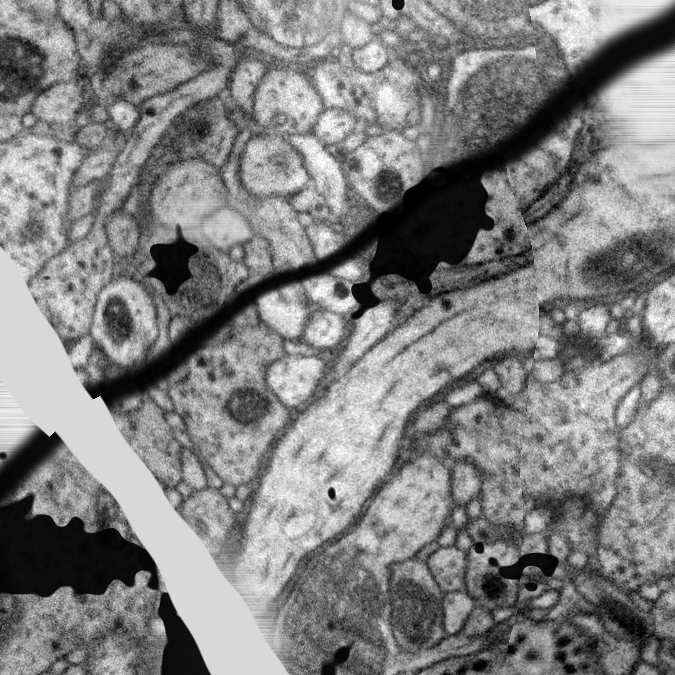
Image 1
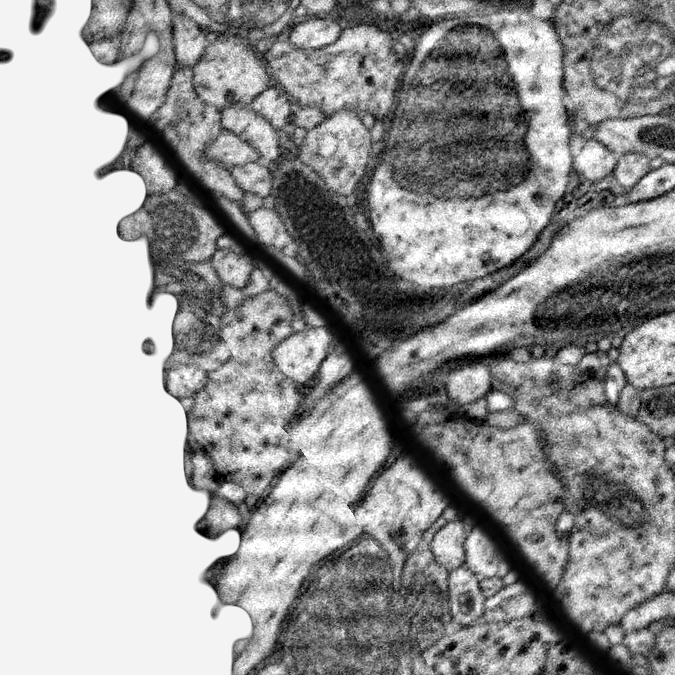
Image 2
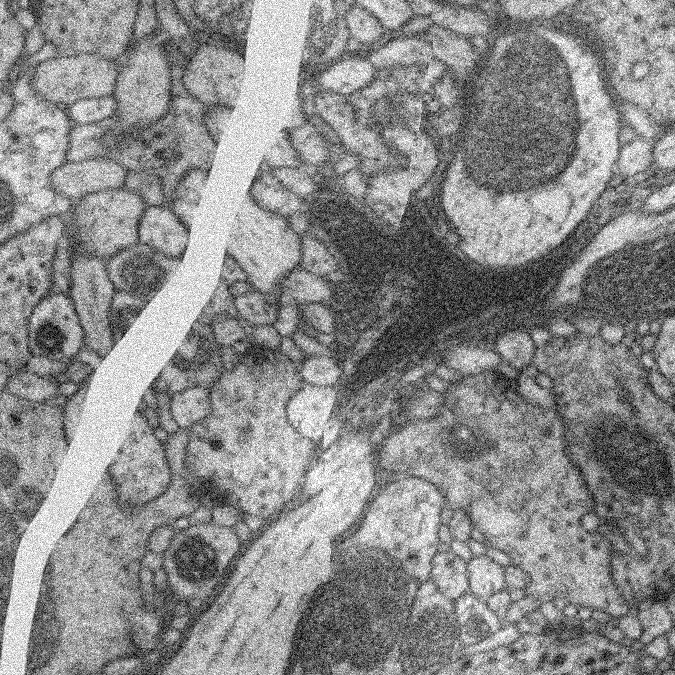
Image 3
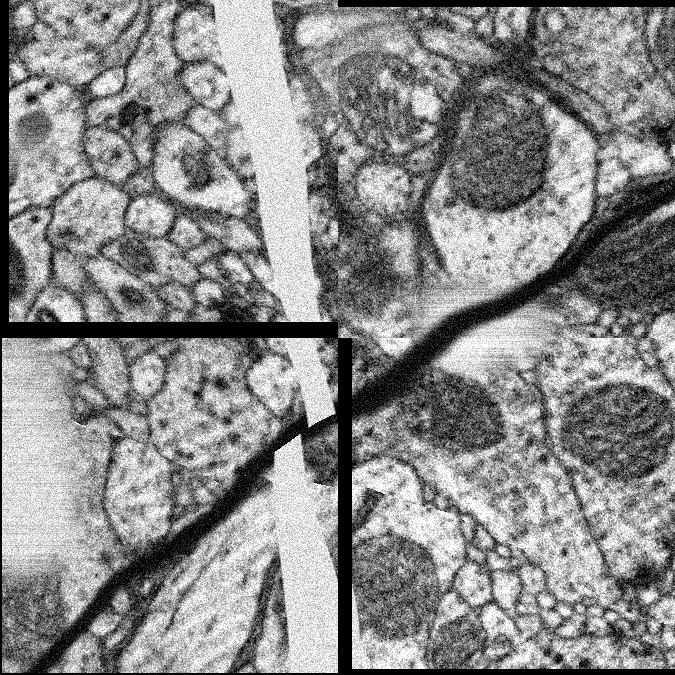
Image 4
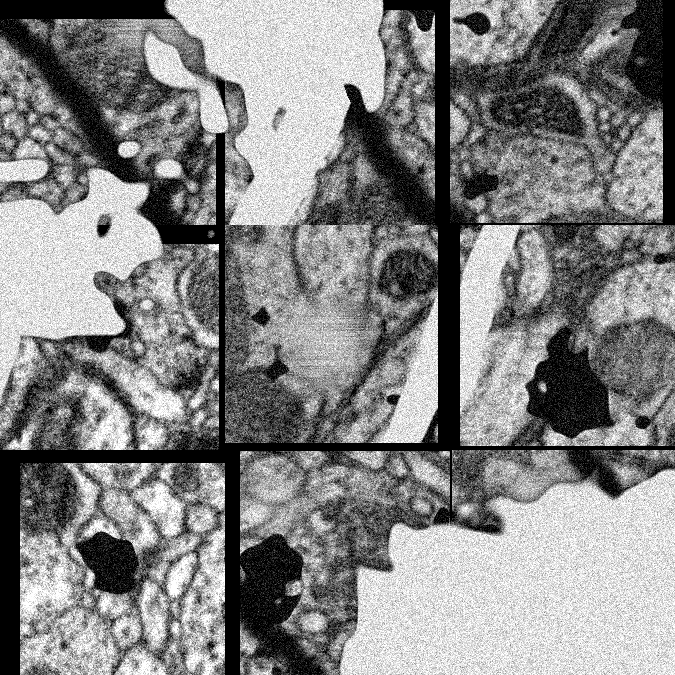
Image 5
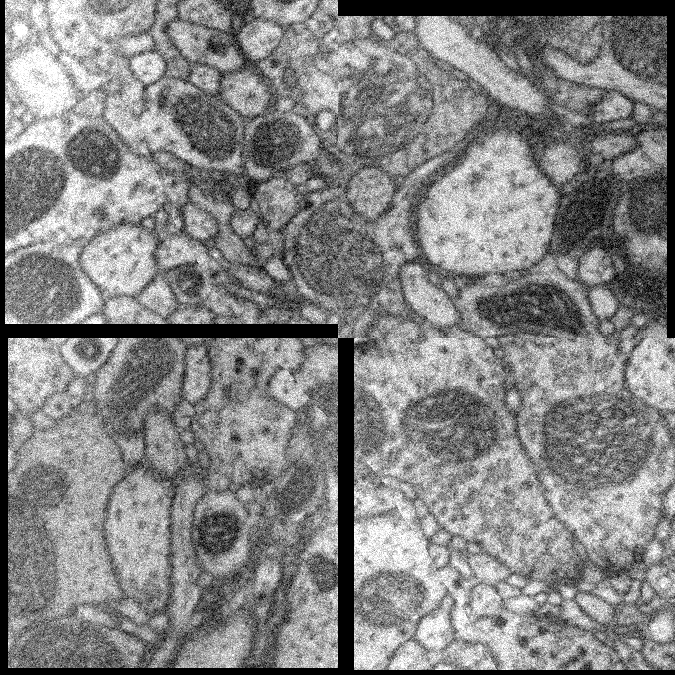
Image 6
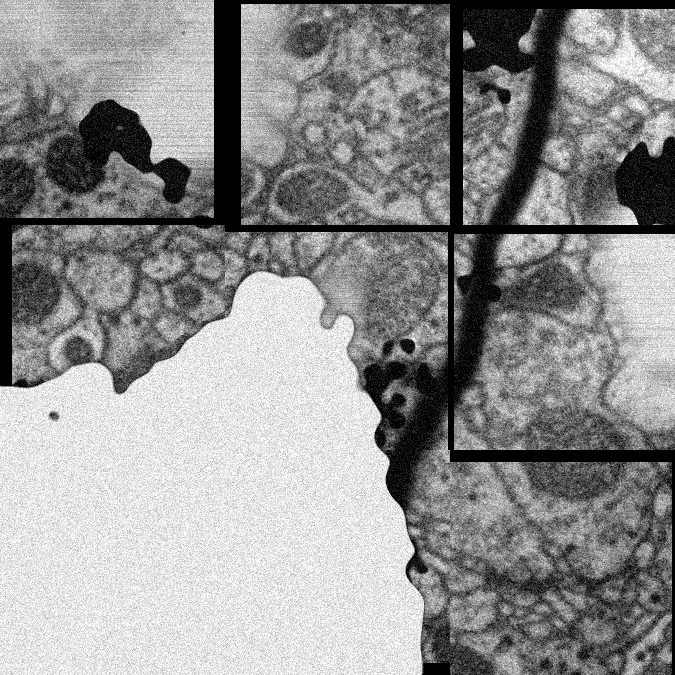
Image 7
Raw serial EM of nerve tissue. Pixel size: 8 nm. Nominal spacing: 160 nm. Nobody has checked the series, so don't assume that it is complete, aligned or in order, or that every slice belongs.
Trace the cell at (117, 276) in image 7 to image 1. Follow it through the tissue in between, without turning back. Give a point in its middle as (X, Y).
(189, 193)

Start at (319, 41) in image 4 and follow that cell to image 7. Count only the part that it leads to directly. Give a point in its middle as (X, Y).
(279, 97)

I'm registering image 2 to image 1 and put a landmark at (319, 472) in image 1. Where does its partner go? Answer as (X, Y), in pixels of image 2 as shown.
(328, 452)

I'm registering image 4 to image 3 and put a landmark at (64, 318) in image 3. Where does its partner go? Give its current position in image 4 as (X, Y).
(58, 293)

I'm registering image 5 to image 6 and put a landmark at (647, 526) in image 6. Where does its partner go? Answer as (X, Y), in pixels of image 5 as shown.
(175, 149)

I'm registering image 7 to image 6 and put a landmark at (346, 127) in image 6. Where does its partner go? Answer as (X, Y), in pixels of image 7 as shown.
(388, 149)

